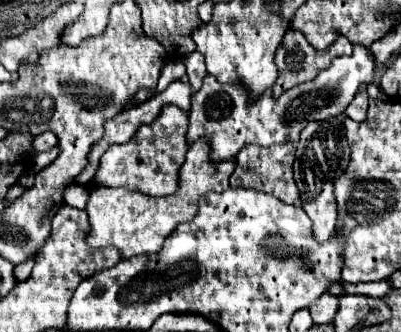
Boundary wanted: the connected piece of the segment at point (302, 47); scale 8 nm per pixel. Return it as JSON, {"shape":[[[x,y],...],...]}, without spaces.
{"shape":[[[289,29],[275,55],[279,77],[271,89],[273,97],[279,97],[283,91],[295,85],[311,81],[321,69],[327,69],[335,57],[349,55],[351,49],[353,45],[347,41],[347,37],[337,37],[327,49],[317,51],[301,33]]]}

